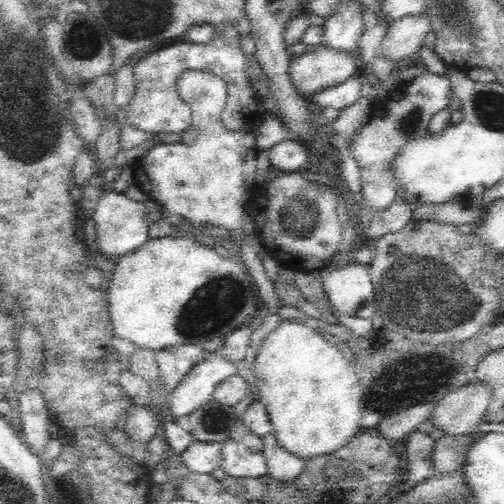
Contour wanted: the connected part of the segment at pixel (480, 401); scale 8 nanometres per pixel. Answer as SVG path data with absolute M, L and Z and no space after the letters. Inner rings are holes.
M477 381L460 386L435 403L429 418L434 428L448 435L474 433L483 422L492 394L488 386Z

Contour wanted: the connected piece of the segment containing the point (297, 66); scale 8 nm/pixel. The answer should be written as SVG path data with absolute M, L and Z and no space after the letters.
M321 45L312 52L292 58L289 73L298 92L310 98L319 90L361 75L362 67L357 52L349 54Z

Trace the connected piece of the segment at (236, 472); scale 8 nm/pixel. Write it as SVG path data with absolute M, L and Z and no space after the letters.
M228 437L222 443L220 468L227 476L236 478L258 478L267 473L263 451L252 452L246 445Z

